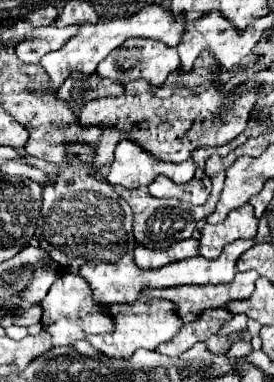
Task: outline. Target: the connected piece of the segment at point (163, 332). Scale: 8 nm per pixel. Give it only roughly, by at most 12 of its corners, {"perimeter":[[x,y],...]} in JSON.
{"perimeter":[[138,297],[112,305],[116,329],[88,337],[104,355],[130,359],[184,327],[176,303]]}

